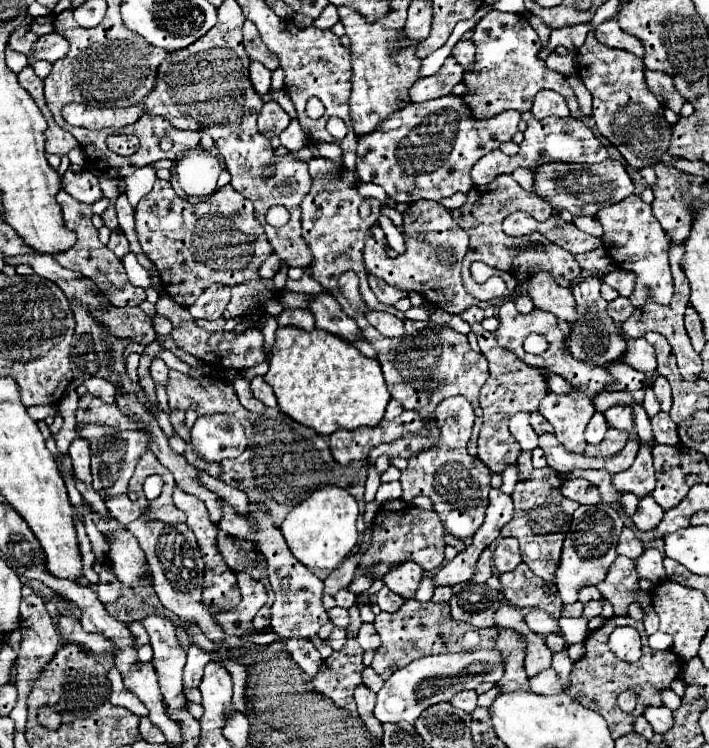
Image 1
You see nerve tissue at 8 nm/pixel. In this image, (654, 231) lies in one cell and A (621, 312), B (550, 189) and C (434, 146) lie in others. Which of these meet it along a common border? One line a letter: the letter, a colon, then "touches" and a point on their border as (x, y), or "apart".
A: touches (632, 303)
B: touches (612, 204)
C: apart

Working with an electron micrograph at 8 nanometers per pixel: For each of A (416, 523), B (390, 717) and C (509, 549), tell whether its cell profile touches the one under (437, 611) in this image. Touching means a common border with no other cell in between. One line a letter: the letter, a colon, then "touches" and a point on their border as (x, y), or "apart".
A: apart
B: touches (437, 654)
C: apart

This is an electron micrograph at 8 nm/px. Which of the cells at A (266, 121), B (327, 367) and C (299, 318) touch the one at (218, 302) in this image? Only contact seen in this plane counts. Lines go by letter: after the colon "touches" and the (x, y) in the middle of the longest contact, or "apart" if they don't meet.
A: apart
B: apart
C: apart

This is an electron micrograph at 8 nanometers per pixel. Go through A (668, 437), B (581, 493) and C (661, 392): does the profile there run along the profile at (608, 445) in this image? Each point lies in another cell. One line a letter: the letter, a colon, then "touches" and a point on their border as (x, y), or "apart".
A: apart
B: apart
C: apart

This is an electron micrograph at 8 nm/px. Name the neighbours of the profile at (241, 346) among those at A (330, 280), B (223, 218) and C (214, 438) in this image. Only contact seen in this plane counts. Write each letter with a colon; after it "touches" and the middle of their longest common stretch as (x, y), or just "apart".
A: apart
B: touches (176, 301)
C: apart

